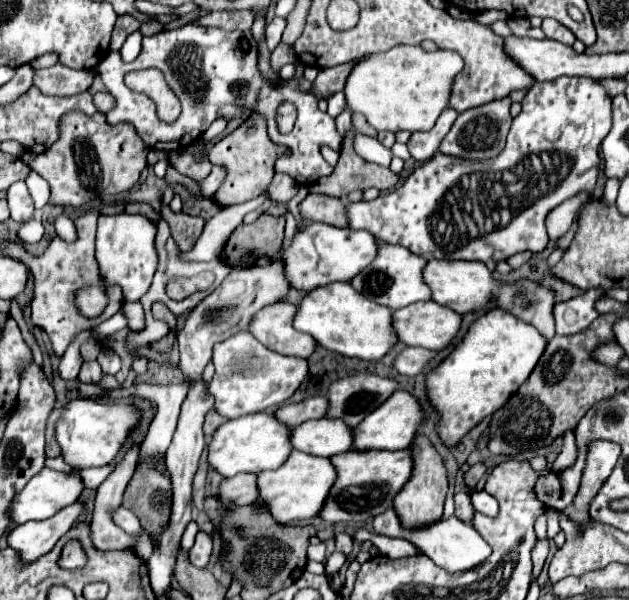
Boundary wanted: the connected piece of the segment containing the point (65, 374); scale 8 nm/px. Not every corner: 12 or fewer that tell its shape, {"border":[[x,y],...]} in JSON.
{"border":[[79,334],[61,358],[57,372],[63,380],[75,380],[83,358],[79,344],[91,338]]}

